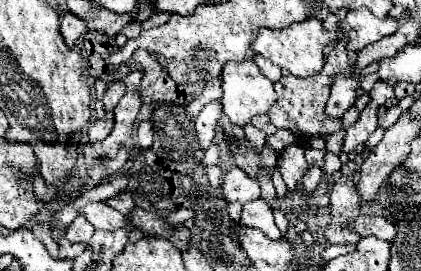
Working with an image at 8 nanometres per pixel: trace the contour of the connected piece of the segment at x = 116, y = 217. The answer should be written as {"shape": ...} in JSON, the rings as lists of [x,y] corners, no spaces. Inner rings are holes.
{"shape":[[[104,202],[88,204],[88,206],[80,208],[80,214],[86,216],[86,220],[88,220],[90,224],[94,224],[94,228],[98,228],[98,230],[116,230],[116,228],[134,230],[134,228],[136,228],[136,226],[130,224],[118,210],[110,208],[110,206],[104,204]]]}

